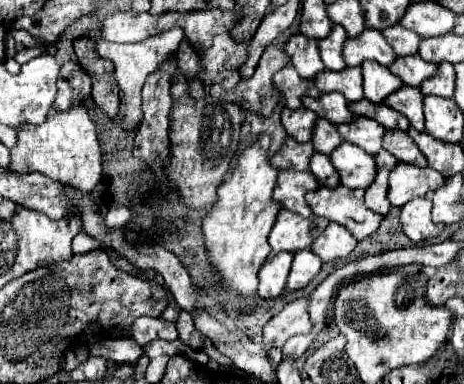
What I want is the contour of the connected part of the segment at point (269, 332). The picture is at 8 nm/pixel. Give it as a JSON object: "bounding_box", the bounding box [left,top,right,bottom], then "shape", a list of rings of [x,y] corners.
{"bounding_box":[264,297,312,366],"shape":[[[300,297],[288,303],[278,315],[274,315],[264,327],[264,349],[277,366],[282,360],[282,345],[288,337],[310,333],[312,323],[308,315],[308,297]]]}

